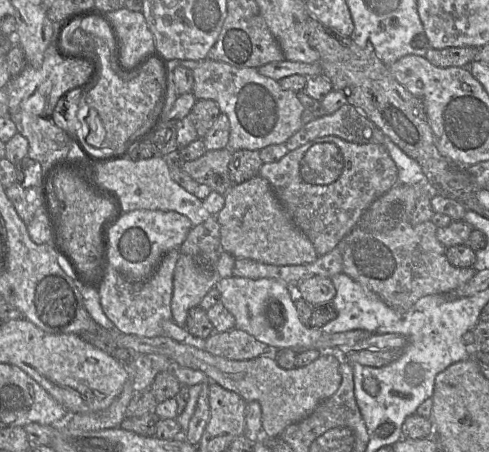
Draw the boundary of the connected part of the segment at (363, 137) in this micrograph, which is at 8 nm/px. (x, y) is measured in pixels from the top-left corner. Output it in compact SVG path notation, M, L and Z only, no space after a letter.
M346 103L332 114L314 119L285 143L288 151L324 136L336 136L355 144L384 144L384 133L361 111Z

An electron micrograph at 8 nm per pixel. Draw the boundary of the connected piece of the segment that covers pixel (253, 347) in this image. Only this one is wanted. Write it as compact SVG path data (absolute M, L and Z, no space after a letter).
M234 328L211 334L204 343L204 350L228 360L245 361L268 353L270 347L245 331Z

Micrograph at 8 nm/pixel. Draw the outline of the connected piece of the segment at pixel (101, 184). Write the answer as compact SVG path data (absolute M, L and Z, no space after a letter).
M163 156L139 161L121 159L106 163L83 160L77 166L96 186L117 195L124 213L140 209L174 211L186 216L193 227L204 223L211 216L200 199L187 192L171 178Z

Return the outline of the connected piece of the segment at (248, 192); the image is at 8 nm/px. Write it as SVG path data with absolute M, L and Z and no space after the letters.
M260 175L235 184L224 197L224 207L216 215L224 252L234 258L246 258L275 266L309 264L318 259L311 241L292 222L269 182Z

